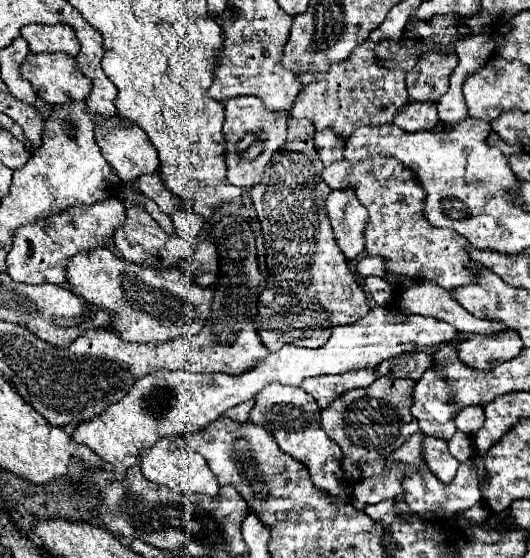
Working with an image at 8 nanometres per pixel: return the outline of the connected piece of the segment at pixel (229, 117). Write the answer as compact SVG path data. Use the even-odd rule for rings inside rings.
M236 96L226 100L226 164L228 164L228 182L232 186L250 188L260 182L260 176L270 162L272 154L286 142L288 112L272 112L256 96Z

